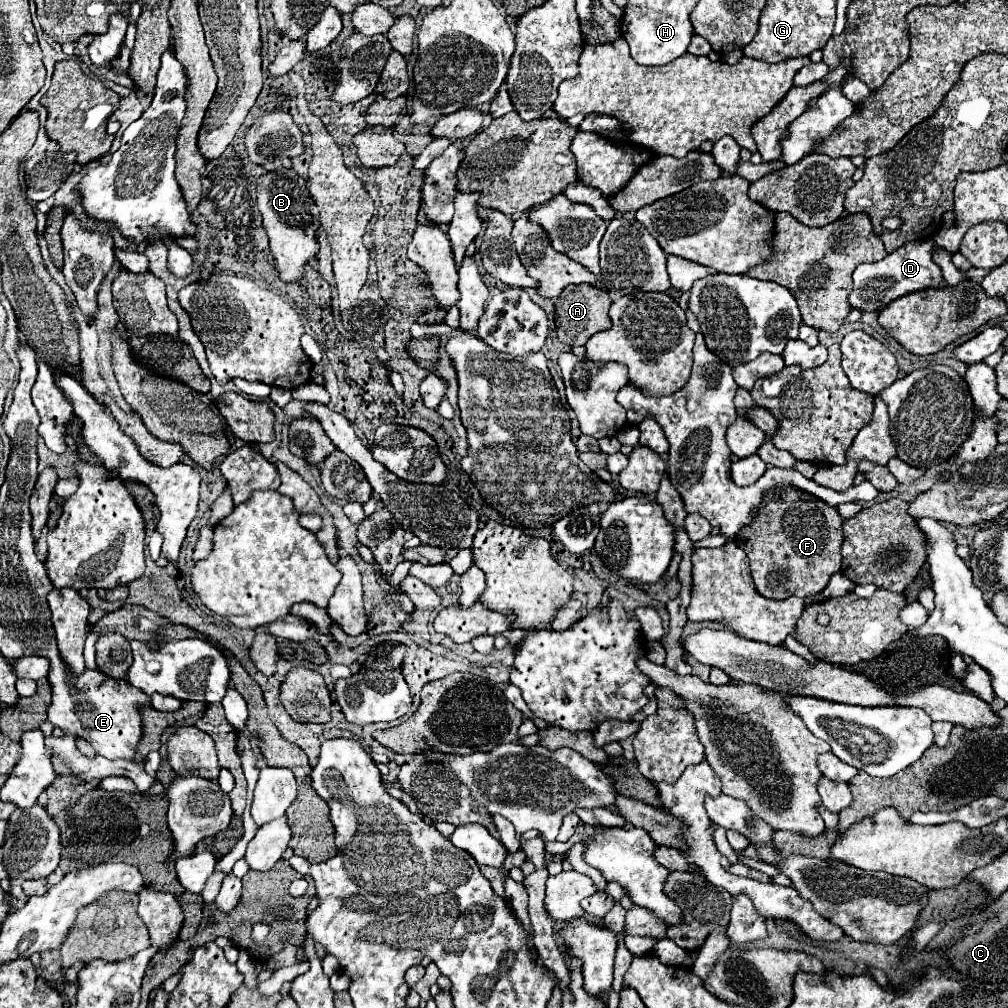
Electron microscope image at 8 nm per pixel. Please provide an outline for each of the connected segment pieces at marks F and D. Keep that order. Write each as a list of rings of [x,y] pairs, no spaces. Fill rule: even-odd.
[[[774,487],[768,493],[764,493],[760,507],[754,511],[750,525],[742,527],[738,535],[734,537],[734,543],[742,547],[750,559],[752,579],[756,583],[756,591],[768,599],[786,599],[786,597],[806,597],[820,593],[830,577],[840,571],[842,555],[840,555],[840,543],[842,543],[842,517],[836,507],[830,507],[828,503],[820,501],[818,497],[798,489],[796,487]]]
[[[916,239],[916,241],[904,243],[900,249],[896,249],[882,261],[858,265],[854,271],[854,291],[848,299],[850,305],[862,311],[874,311],[874,309],[880,311],[890,301],[902,295],[928,289],[928,287],[940,287],[944,279],[942,279],[940,267],[932,261],[932,247],[934,247],[932,239]]]

